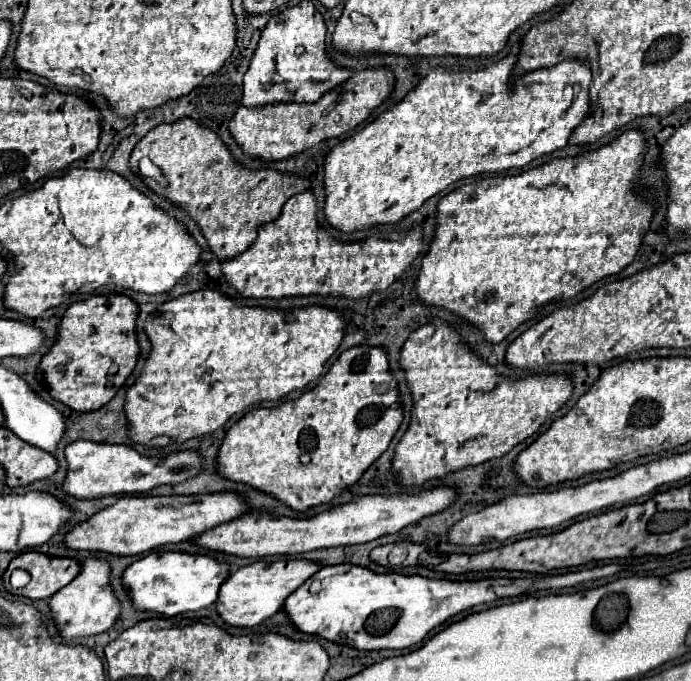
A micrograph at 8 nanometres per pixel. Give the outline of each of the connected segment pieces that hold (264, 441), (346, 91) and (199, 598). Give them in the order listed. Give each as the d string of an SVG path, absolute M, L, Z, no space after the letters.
M354 346L338 356L322 380L296 400L288 400L278 408L256 408L242 416L224 436L218 458L218 476L248 484L272 498L280 500L296 512L330 502L348 486L354 486L360 476L378 460L402 422L402 406L396 382L388 370L388 356L384 348Z
M386 68L376 70L360 70L354 72L346 82L326 92L314 104L276 104L266 108L246 108L240 106L236 116L230 120L230 134L236 144L244 150L244 154L252 158L260 158L264 162L286 160L294 154L300 154L322 140L336 138L344 132L354 130L360 122L364 122L370 112L380 106L388 94L392 92L394 76Z
M152 552L132 562L122 572L122 586L126 588L128 598L136 610L176 616L182 612L194 612L212 606L218 598L220 584L226 578L228 566L216 562L212 556L184 552Z

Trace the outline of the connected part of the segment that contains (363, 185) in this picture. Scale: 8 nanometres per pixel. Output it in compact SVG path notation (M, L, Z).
M518 46L504 60L478 72L436 68L390 112L380 114L364 130L336 144L324 158L326 200L322 212L330 226L342 232L356 232L378 224L396 224L456 180L522 168L544 154L564 148L576 124L588 116L590 68L580 60L564 60L552 68L520 76L512 88L508 76L512 74L516 56Z

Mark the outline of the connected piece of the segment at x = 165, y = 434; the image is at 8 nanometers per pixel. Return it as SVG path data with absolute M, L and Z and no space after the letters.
M198 290L164 302L144 322L152 348L142 374L126 392L124 412L128 416L130 440L146 448L166 448L172 442L182 444L190 438L212 434L252 404L280 400L294 390L302 390L322 376L326 360L342 342L346 320L348 314L322 306L302 310L244 308L216 290Z

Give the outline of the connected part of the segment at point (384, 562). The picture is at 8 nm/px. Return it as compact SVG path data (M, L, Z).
M386 544L386 546L378 546L378 548L374 548L372 552L370 552L370 560L372 562L376 562L376 564L380 564L380 566L390 566L390 562L388 562L388 554L390 554L390 550L392 548L396 548L396 544Z

